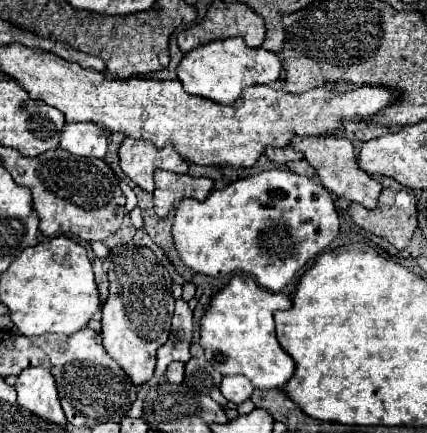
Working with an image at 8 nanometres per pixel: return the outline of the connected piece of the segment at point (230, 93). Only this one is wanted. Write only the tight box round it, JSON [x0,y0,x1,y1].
[177,37,283,105]

